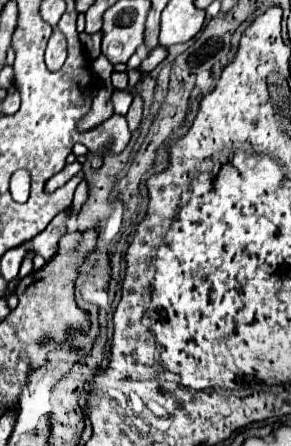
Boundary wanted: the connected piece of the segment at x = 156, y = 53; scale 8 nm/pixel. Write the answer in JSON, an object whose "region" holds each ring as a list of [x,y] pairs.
{"region":[[[155,47],[155,49],[151,49],[149,55],[141,61],[139,71],[141,71],[141,73],[149,73],[149,71],[153,71],[165,57],[167,57],[167,51],[165,51],[163,47]]]}

